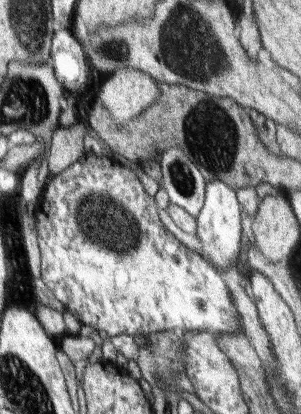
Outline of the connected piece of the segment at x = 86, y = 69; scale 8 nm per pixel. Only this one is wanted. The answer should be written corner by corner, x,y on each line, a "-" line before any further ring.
58,21
53,22
53,71
66,91
77,93
89,81
92,69
88,65
82,45
70,29
64,29

